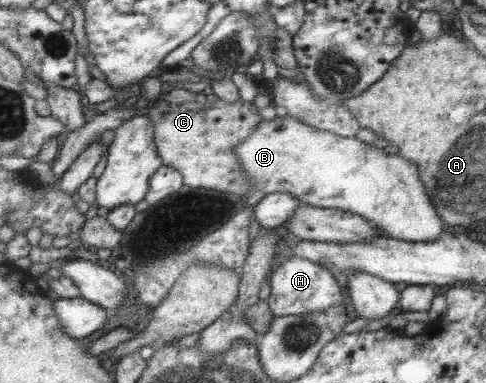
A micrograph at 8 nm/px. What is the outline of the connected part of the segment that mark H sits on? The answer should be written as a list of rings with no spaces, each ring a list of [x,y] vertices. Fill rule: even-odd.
[[[293,256],[282,262],[271,275],[270,283],[271,294],[266,301],[273,317],[311,314],[311,312],[327,310],[331,306],[347,304],[343,286],[339,285],[335,275],[331,274],[327,267],[317,264],[317,262],[311,262],[307,258]]]

